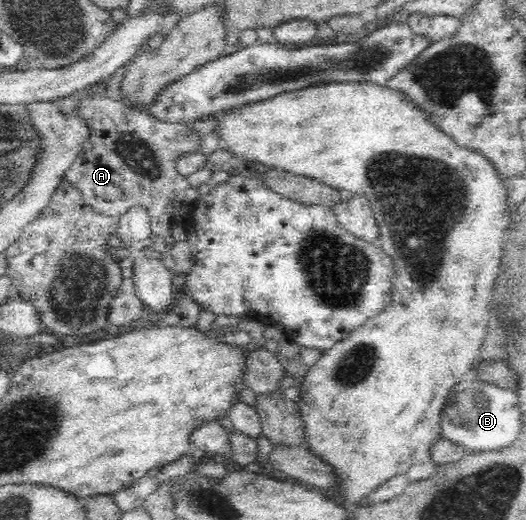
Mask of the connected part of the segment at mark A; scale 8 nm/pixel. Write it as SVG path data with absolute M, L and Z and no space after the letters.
M83 98L76 107L92 127L90 143L93 149L79 155L77 162L65 174L64 179L77 185L87 203L93 205L95 210L103 212L103 214L121 217L131 207L137 207L137 205L149 208L151 233L156 235L155 240L164 241L171 235L171 229L177 225L187 210L184 199L187 190L190 189L190 181L187 180L186 175L178 171L178 162L201 151L201 143L203 143L201 133L197 129L189 129L189 122L161 121L141 109L127 106L127 103L121 99Z

